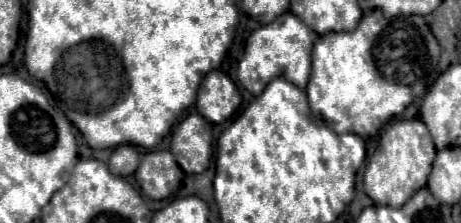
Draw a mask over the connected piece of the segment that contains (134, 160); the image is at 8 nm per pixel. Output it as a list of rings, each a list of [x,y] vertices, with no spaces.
[[[131,144],[117,146],[109,158],[109,172],[115,176],[131,176],[137,170],[139,164],[139,152]]]

